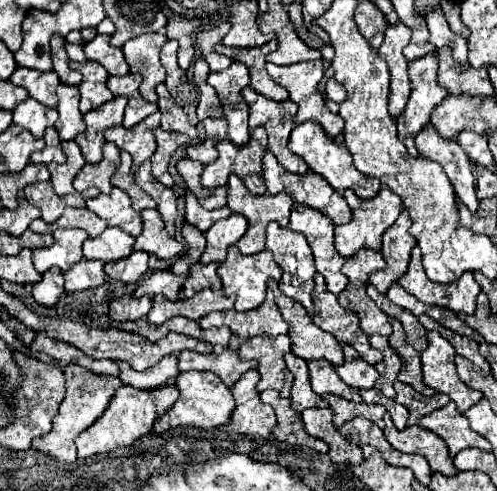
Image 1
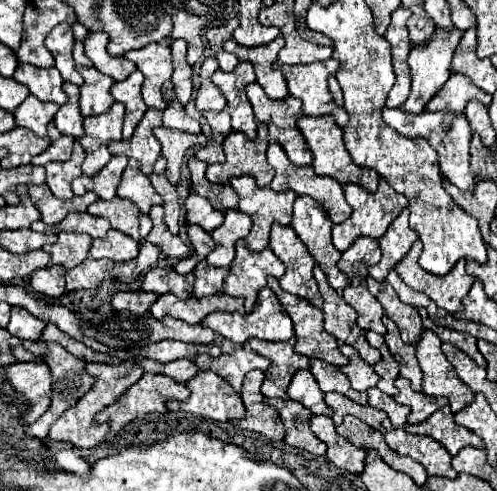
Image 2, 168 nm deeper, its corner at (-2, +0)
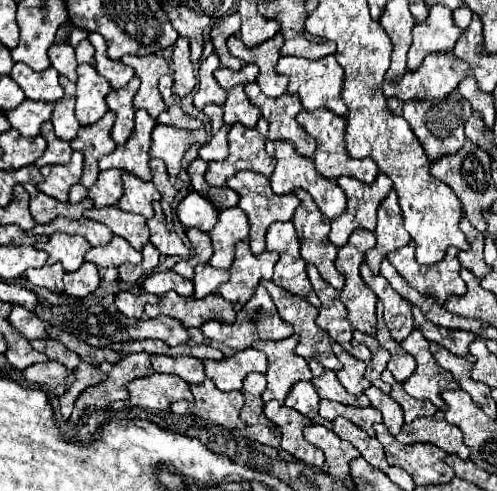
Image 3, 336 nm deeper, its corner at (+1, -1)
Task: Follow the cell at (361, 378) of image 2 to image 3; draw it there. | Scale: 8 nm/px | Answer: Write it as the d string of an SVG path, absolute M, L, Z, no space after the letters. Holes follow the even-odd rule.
M348 356L346 360L340 360L342 362L342 370L336 372L340 384L350 392L350 394L362 394L366 388L370 388L372 384L364 378L364 370L366 370L366 364L362 360L356 360L354 356Z

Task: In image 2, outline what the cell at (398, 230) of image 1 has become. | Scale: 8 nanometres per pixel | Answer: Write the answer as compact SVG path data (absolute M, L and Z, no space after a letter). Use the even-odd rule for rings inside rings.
M405 207L401 215L389 225L387 233L379 239L383 259L377 265L369 267L369 275L377 281L385 281L387 273L395 269L395 265L405 257L405 253L417 239L419 239L417 233L409 227L409 209Z

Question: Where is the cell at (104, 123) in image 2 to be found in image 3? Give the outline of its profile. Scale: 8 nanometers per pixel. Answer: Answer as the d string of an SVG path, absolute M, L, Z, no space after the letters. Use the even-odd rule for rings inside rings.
M106 112L104 118L100 118L96 124L80 126L76 138L70 140L72 150L78 150L84 154L84 172L82 172L80 184L86 188L90 188L96 182L96 176L100 172L98 160L116 148L110 136L112 124L114 124L114 114Z

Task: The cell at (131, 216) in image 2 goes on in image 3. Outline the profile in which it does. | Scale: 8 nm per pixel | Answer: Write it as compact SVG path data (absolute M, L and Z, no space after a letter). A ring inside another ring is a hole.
M116 206L100 208L100 210L90 208L90 210L86 210L84 216L94 222L106 224L116 236L122 236L124 240L128 240L130 246L134 246L134 250L142 250L142 246L150 240L146 218L142 218L138 214L122 212Z

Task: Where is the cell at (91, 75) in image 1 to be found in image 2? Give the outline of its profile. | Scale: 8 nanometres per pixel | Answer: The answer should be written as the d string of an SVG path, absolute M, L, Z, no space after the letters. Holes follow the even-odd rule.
M79 67L79 73L85 79L85 83L81 85L81 99L79 99L81 115L91 117L91 115L105 113L115 103L109 91L113 79L95 67Z

